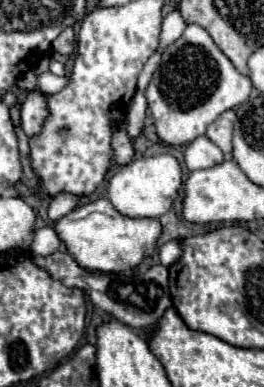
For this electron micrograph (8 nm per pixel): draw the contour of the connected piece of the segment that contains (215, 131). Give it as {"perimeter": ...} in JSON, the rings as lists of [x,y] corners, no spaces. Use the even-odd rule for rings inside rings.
{"perimeter":[[[228,110],[226,114],[220,114],[206,130],[206,136],[224,152],[226,158],[232,156],[232,126],[236,122],[236,112]]]}

